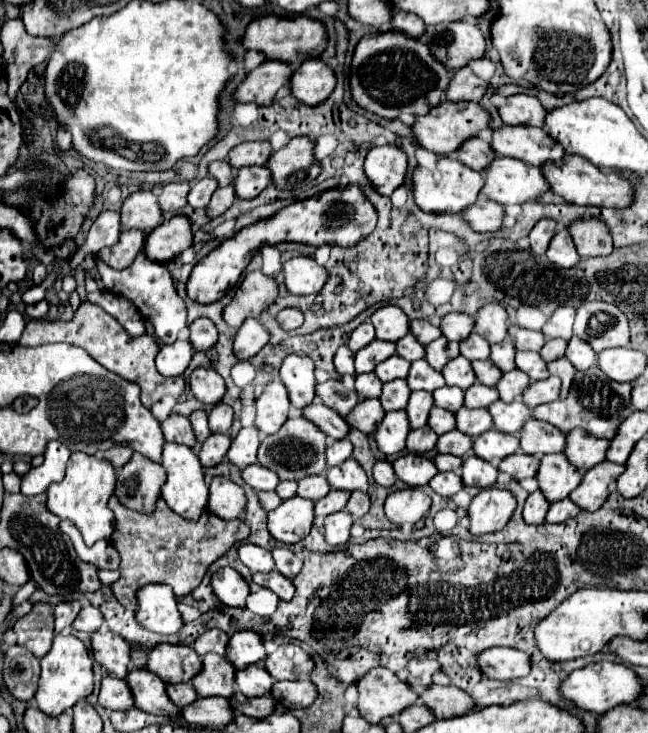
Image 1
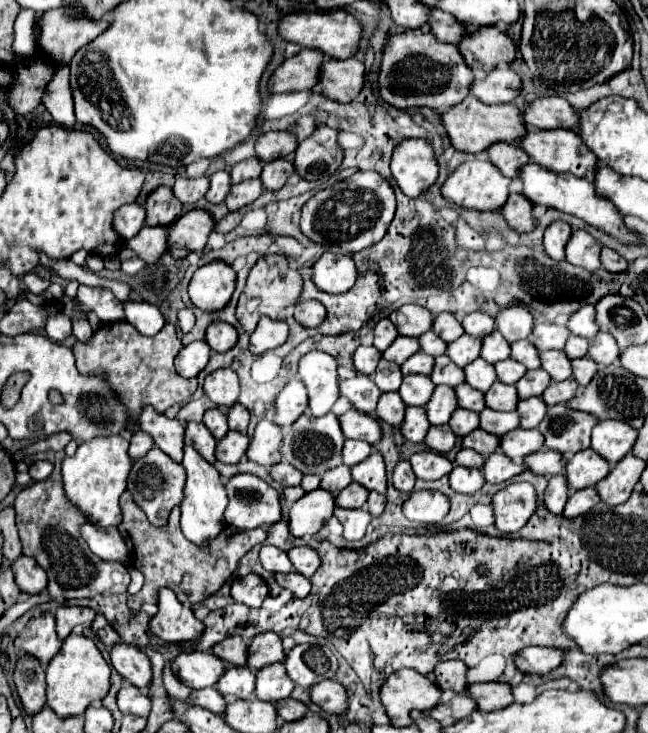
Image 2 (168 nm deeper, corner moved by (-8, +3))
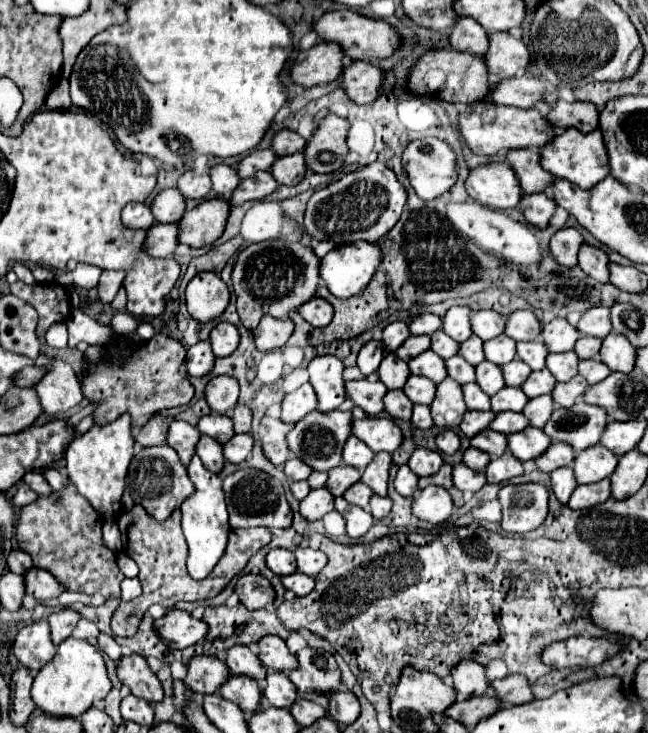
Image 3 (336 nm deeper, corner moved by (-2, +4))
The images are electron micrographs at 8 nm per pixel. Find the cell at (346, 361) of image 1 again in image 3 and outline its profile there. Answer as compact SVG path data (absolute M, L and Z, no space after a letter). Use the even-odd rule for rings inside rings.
M373 339L361 347L357 355L357 367L361 369L363 375L371 375L377 371L379 363L383 361L383 355L387 355L387 347L383 347L381 341Z

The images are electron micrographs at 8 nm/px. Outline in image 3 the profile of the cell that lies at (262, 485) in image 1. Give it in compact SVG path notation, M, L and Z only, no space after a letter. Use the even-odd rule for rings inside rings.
M289 459L287 463L285 463L285 475L291 479L291 481L301 481L301 479L307 479L307 475L311 473L311 467L307 467L303 461L299 461L299 459Z

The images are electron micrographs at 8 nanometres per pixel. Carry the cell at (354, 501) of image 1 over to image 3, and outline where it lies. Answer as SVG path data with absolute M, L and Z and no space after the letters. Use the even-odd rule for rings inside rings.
M373 495L371 501L369 501L369 509L371 509L371 515L375 519L383 519L389 515L391 511L391 499L389 497L379 497L379 495Z

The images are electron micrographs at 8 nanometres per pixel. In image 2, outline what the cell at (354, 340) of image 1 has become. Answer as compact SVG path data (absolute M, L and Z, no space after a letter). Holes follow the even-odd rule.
M389 318L379 320L373 332L375 332L375 342L373 342L373 344L375 344L377 348L381 348L381 352L385 352L385 348L389 348L389 344L393 344L393 340L399 336L397 328L391 324Z

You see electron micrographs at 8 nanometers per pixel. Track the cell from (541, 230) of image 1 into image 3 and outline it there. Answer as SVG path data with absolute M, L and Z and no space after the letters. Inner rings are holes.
M563 227L563 229L559 229L551 237L551 241L549 241L549 253L553 255L553 259L559 265L573 267L577 263L577 251L579 251L581 243L583 243L583 237L581 237L581 233L577 229Z

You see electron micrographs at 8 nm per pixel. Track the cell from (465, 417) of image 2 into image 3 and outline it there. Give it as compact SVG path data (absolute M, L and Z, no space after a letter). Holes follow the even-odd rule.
M467 411L467 413L463 415L463 421L461 421L459 429L461 429L467 437L473 437L473 435L477 435L479 431L487 429L487 425L489 425L489 421L491 421L493 417L495 417L493 411Z

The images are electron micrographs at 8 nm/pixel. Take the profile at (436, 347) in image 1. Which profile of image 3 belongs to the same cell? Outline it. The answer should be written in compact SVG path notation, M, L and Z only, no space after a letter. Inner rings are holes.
M471 335L467 341L463 341L459 345L459 355L471 365L479 365L485 359L485 355L483 355L483 341L477 335Z

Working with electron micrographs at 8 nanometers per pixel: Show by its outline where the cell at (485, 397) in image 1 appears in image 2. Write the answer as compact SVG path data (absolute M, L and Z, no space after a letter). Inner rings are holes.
M495 382L487 392L485 392L485 400L487 400L487 408L491 410L515 410L519 396L517 396L517 388L515 386L507 386L503 382Z

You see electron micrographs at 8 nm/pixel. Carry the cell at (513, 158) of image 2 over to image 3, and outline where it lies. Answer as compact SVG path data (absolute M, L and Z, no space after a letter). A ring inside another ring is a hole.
M537 147L509 151L507 163L515 171L515 175L523 187L523 193L545 191L553 179L553 175L547 175L547 171L543 171L543 167L539 167L539 149Z

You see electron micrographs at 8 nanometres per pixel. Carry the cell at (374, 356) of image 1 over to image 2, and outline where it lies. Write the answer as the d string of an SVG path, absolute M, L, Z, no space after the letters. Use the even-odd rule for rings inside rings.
M399 336L385 352L383 358L385 360L393 360L397 364L403 364L409 356L413 356L415 352L421 350L421 344L417 344L417 338L409 338L409 336Z

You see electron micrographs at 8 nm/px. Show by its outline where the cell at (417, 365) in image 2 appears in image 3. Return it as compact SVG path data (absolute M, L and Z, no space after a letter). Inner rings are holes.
M423 351L421 355L413 357L407 365L413 375L423 375L423 377L431 379L433 383L439 383L447 377L447 371L443 367L443 359L439 355L435 355L433 351Z

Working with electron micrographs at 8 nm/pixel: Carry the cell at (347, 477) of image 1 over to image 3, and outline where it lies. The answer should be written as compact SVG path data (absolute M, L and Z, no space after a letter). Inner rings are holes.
M375 453L373 461L365 467L361 481L373 489L377 495L387 495L387 479L389 479L389 465L391 455L389 453Z

